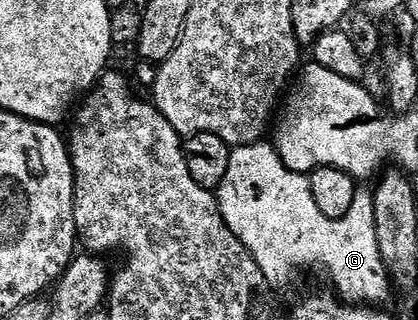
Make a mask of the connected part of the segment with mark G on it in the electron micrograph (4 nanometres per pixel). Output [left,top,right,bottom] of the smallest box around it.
[215,141,391,304]

